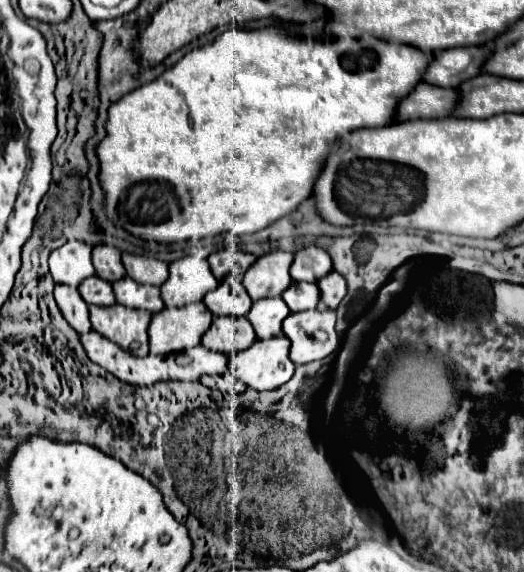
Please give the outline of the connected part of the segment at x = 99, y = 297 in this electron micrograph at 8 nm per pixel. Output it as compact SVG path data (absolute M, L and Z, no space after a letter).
M92 275L88 279L84 279L84 283L80 283L78 287L82 299L86 303L94 303L94 305L114 305L116 303L116 295L112 291L112 283L104 283L104 279L100 279L98 275Z

